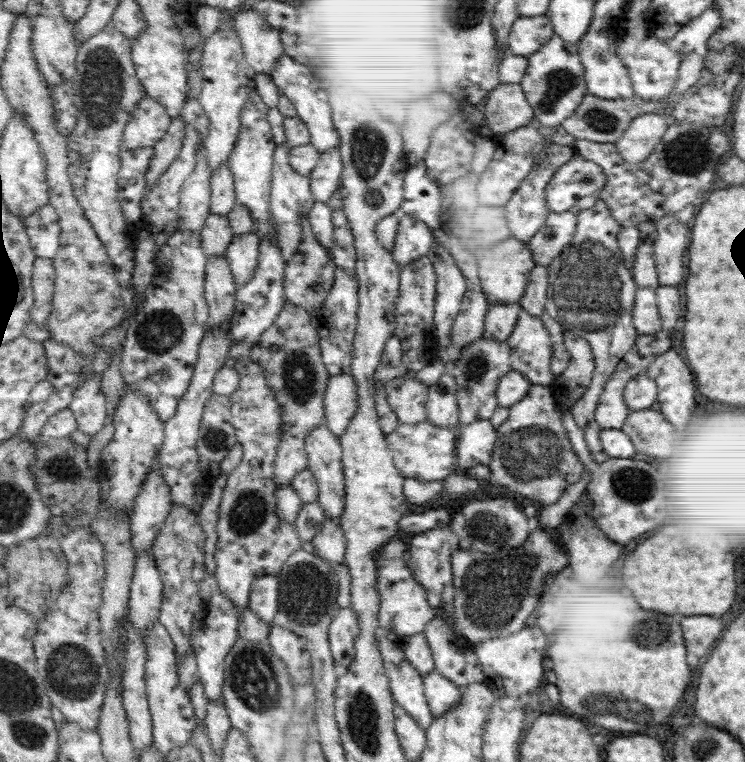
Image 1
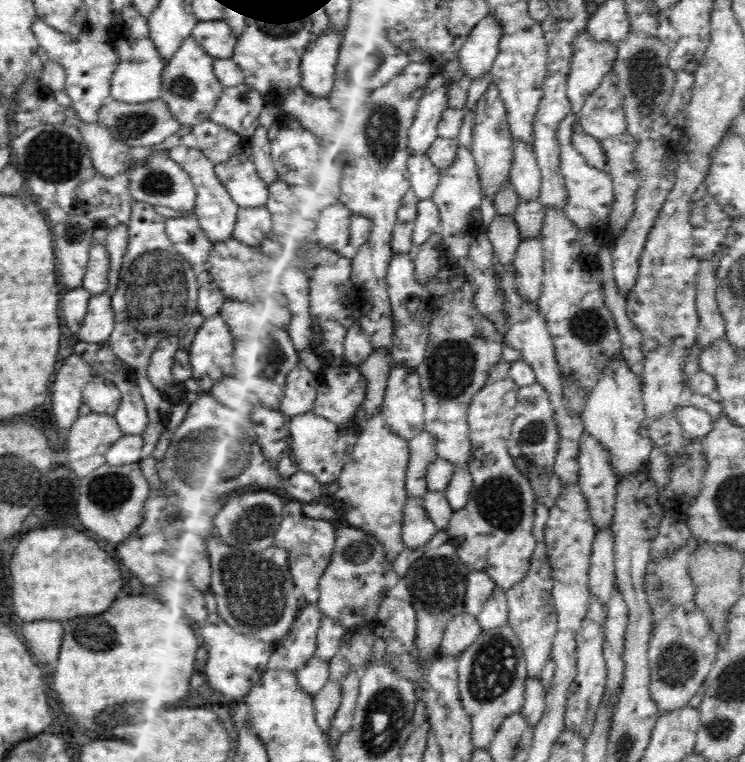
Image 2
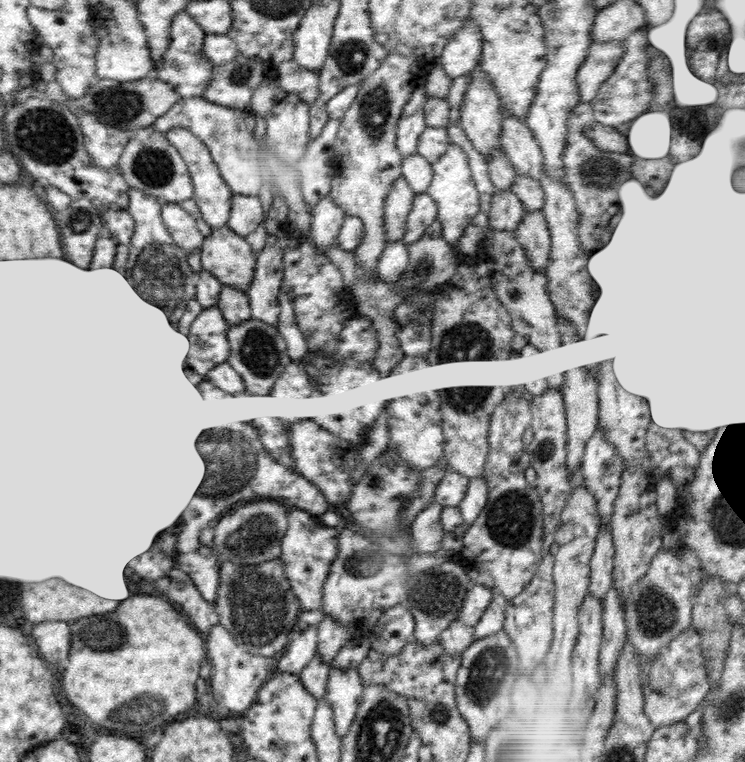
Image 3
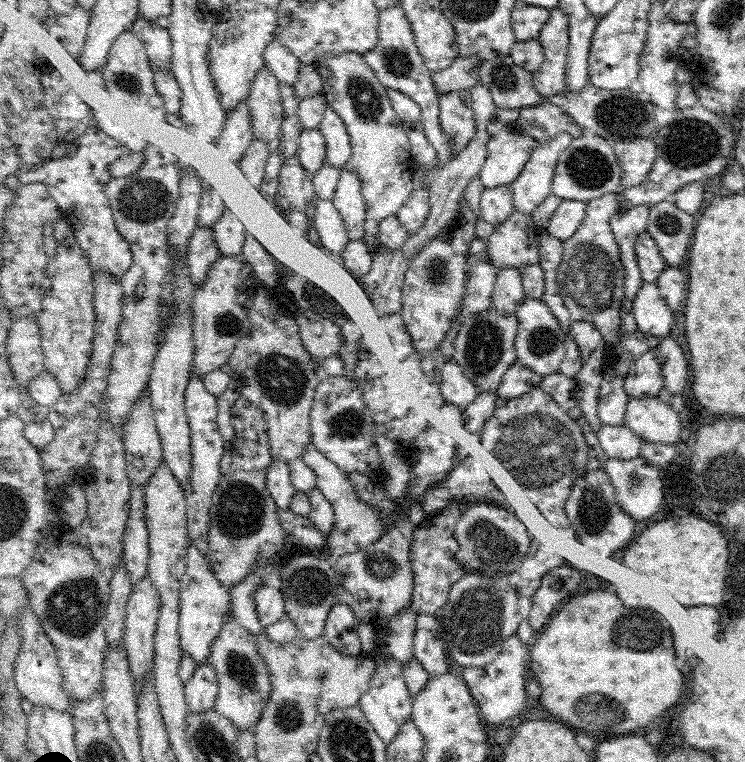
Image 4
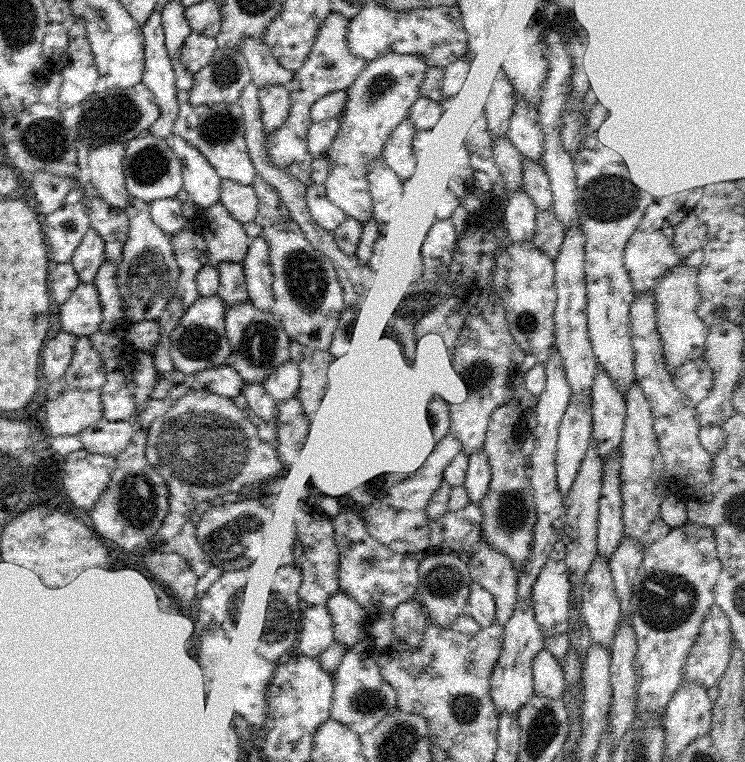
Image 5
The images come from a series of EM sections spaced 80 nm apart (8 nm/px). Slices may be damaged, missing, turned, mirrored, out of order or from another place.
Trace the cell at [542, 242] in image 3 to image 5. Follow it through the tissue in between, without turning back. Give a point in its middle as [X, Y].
[550, 232]

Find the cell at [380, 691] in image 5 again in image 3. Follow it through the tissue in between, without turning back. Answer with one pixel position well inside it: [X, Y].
[344, 691]

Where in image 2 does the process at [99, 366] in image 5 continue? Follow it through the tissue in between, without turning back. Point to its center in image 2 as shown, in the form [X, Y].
[101, 397]

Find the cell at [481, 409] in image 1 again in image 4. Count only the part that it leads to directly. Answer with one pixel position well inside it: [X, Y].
[483, 348]

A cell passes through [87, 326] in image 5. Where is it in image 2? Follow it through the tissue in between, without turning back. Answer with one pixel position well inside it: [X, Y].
[99, 323]

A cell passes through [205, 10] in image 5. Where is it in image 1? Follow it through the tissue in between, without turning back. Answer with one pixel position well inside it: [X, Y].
[527, 34]

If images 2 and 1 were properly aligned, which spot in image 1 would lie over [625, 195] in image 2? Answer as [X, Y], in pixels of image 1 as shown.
[121, 201]

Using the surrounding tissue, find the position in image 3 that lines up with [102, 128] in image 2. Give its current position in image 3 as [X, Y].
[92, 109]

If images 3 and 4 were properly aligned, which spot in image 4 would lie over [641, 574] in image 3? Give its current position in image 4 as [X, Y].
[95, 568]

